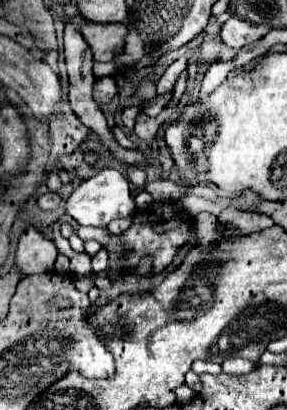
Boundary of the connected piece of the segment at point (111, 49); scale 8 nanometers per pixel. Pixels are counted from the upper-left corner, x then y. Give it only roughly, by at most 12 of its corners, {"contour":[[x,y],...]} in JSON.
{"contour":[[87,22],[81,34],[97,62],[125,52],[125,24]]}

